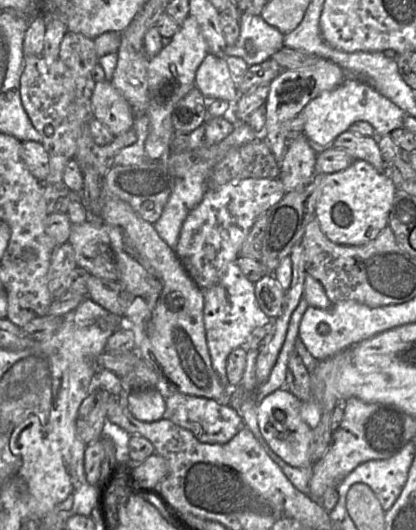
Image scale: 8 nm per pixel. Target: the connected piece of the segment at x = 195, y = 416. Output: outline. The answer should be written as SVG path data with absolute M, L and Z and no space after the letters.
M177 390L164 392L166 410L164 418L189 430L202 443L225 444L229 442L244 426L240 414L228 404L182 394Z

